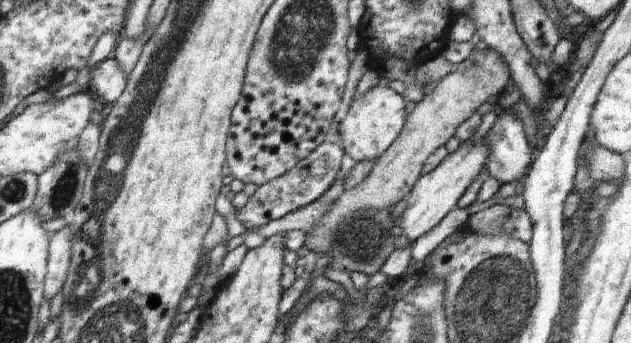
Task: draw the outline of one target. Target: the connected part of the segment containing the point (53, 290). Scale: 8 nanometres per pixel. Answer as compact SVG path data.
M69 224L49 238L49 258L43 287L43 298L49 303L64 285L71 258L70 240L72 230Z

